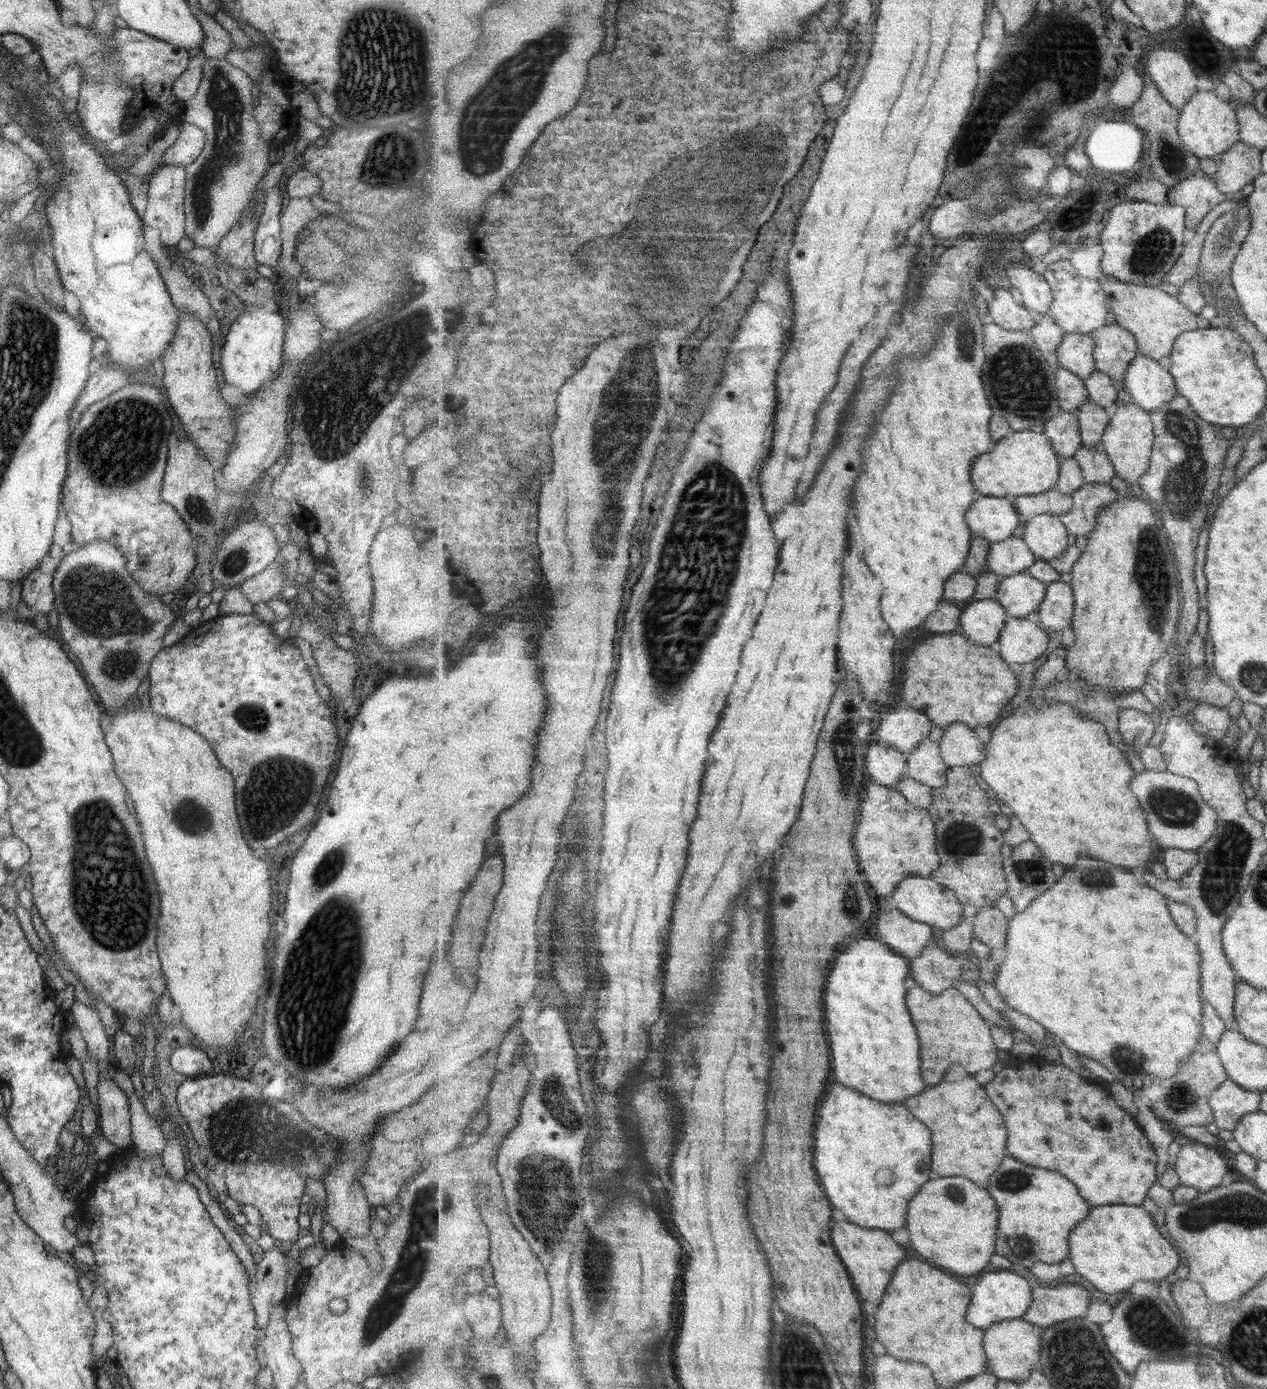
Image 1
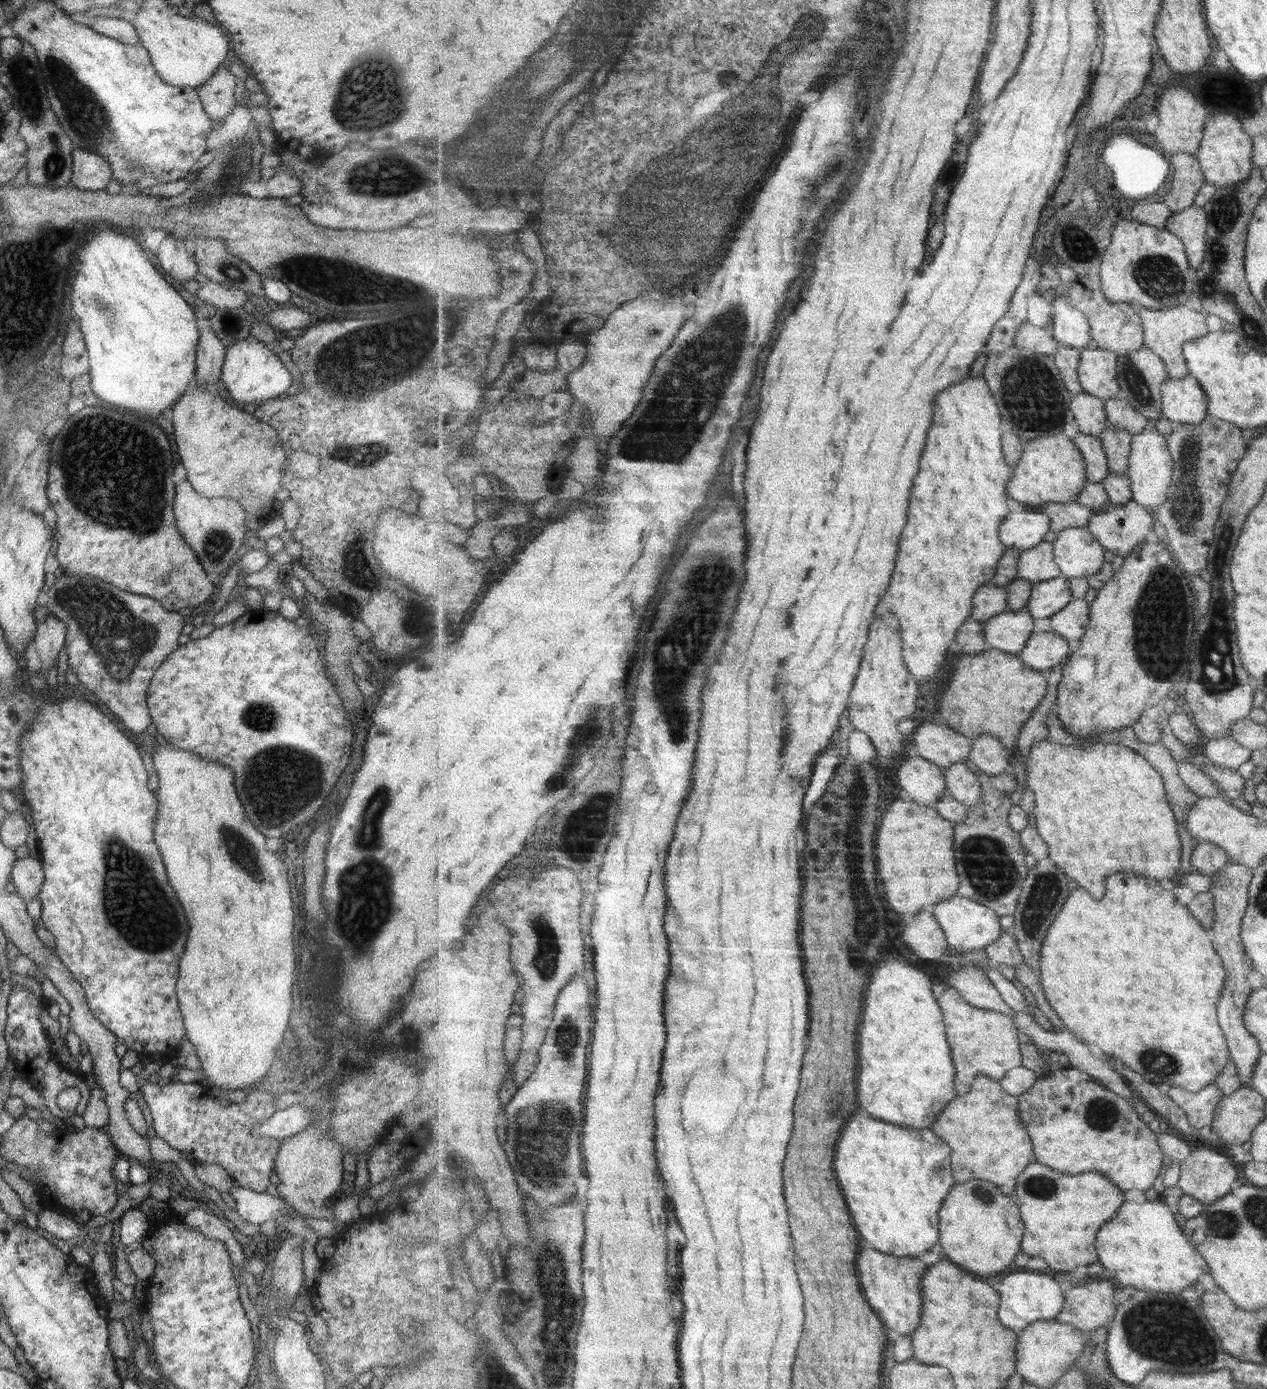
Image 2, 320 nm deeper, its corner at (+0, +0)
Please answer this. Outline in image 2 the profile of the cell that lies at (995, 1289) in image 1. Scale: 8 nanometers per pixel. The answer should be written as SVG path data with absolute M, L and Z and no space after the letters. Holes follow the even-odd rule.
M1038 1271L1009 1273L1002 1280L998 1291L1001 1295L1001 1322L1018 1334L1034 1322L1055 1320L1064 1312L1066 1306L1064 1289L1060 1282Z

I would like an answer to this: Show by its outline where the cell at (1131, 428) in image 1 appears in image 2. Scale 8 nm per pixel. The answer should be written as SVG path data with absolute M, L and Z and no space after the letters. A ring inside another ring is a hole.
M1146 428L1141 434L1135 434L1132 442L1132 456L1130 456L1127 476L1131 479L1133 500L1141 506L1155 513L1170 497L1172 488L1174 460L1168 447L1168 439L1152 428Z

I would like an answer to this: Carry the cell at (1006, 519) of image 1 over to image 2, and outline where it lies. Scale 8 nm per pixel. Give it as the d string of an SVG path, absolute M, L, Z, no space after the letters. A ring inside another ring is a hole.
M1024 510L1011 512L1000 526L1000 539L1006 547L1014 547L1023 552L1041 544L1051 526L1048 514Z

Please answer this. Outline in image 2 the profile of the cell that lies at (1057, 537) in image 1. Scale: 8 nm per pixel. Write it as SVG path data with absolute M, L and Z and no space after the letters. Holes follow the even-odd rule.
M1089 527L1067 528L1054 544L1057 566L1067 578L1089 578L1104 568L1105 547Z

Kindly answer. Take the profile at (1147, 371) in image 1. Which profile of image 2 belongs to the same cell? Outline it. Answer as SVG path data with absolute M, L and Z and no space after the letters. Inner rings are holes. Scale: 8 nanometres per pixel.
M1191 372L1185 378L1168 377L1162 394L1163 417L1174 424L1201 424L1209 416L1210 398Z

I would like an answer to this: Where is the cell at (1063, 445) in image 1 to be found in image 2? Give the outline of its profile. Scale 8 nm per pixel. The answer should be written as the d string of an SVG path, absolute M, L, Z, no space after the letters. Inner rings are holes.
M1079 431L1073 442L1080 448L1088 464L1088 482L1103 483L1110 473L1108 454L1100 437Z

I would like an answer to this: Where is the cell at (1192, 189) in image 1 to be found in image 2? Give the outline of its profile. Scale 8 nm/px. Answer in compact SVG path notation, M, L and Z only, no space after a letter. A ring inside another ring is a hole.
M1193 206L1169 217L1166 228L1184 243L1192 269L1203 265L1208 248L1208 214L1204 207Z

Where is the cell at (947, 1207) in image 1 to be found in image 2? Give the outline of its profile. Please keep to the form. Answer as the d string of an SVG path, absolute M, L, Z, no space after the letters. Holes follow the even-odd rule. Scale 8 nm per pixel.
M973 1179L969 1182L956 1183L944 1202L941 1209L941 1246L949 1254L951 1261L963 1266L975 1275L993 1276L1003 1272L1007 1266L1011 1266L1021 1252L1025 1222L1021 1220L1019 1206L1013 1202L1013 1198L1005 1196L999 1187L993 1182Z

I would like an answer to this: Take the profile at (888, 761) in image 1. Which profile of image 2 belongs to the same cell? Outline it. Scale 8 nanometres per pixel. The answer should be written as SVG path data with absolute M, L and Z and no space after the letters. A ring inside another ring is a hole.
M913 751L897 766L898 784L921 805L935 807L948 790L942 767Z

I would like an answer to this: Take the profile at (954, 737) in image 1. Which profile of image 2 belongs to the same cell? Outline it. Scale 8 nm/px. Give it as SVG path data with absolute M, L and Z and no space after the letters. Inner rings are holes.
M982 734L979 738L971 740L973 743L972 756L970 760L988 775L999 775L1010 768L1007 758L1010 751L1005 749L998 738L989 734Z

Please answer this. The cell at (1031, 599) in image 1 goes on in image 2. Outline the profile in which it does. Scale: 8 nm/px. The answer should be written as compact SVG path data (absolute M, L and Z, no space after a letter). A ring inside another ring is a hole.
M1063 574L1057 578L1035 582L1027 610L1033 619L1051 619L1074 599L1070 580Z

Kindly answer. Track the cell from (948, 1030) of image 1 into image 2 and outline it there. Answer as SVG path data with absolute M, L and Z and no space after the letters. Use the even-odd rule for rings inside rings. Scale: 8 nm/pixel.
M949 988L937 998L944 1012L946 1033L952 1046L952 1057L957 1064L955 1086L958 1095L971 1091L973 1080L980 1075L1001 1083L1009 1070L1024 1065L1019 1029L1009 1015L973 1006L956 988Z

